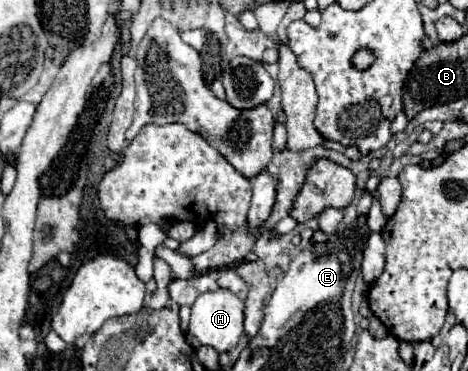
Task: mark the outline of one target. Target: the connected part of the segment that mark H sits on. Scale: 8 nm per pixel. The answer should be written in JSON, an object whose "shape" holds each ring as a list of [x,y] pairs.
{"shape":[[[227,289],[201,293],[191,305],[189,333],[195,335],[201,345],[209,345],[219,353],[233,349],[243,335],[243,301]]]}

